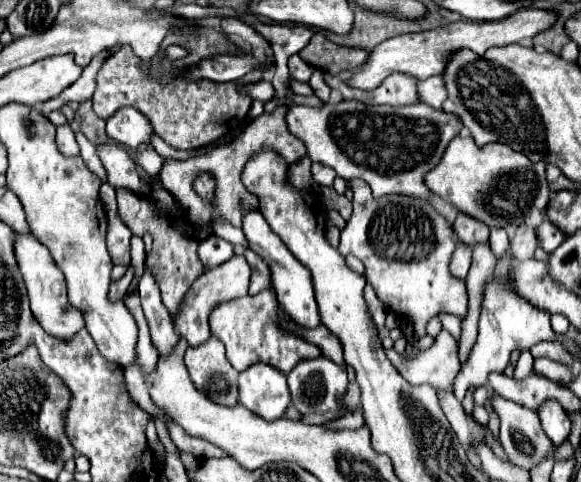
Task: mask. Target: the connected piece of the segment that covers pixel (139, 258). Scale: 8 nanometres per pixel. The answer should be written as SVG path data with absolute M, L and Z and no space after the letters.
M132 236L132 266L136 268L136 276L132 280L132 284L138 284L140 274L144 270L144 242L140 236Z

